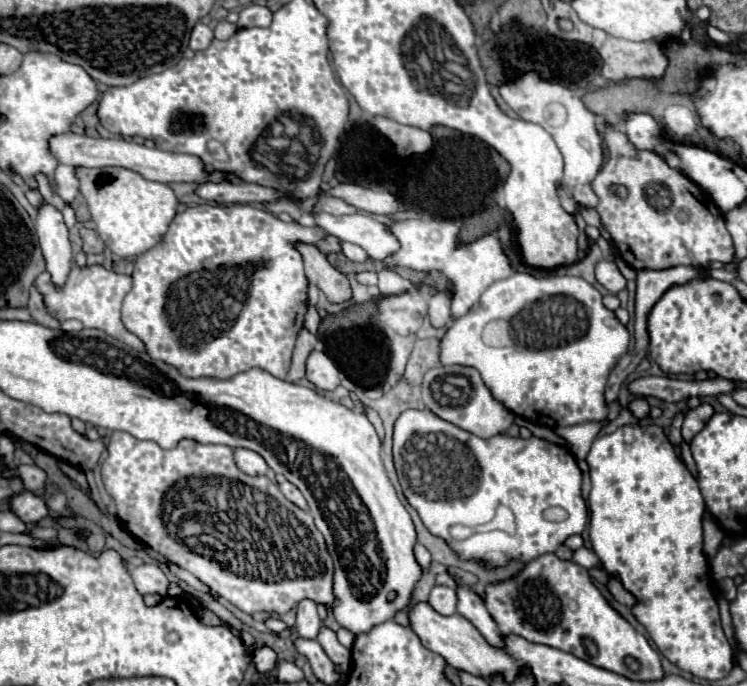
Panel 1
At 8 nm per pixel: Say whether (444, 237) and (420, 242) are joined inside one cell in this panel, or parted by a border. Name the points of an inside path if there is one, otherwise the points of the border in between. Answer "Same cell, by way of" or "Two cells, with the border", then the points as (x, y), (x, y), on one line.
Same cell, by way of (436, 251)

